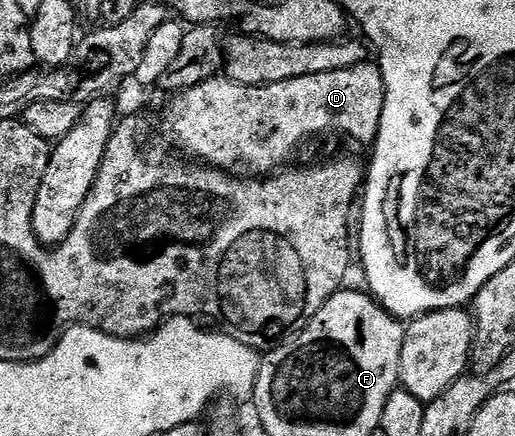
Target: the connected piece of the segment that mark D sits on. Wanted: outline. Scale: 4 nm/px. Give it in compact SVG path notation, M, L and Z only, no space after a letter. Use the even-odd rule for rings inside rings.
M369 61L334 73L314 73L310 77L294 77L294 81L278 81L261 87L217 77L173 94L169 99L172 100L164 111L164 127L182 150L196 158L193 160L229 173L267 177L291 164L292 154L315 135L340 134L356 143L375 144L386 101L386 85L379 66Z

